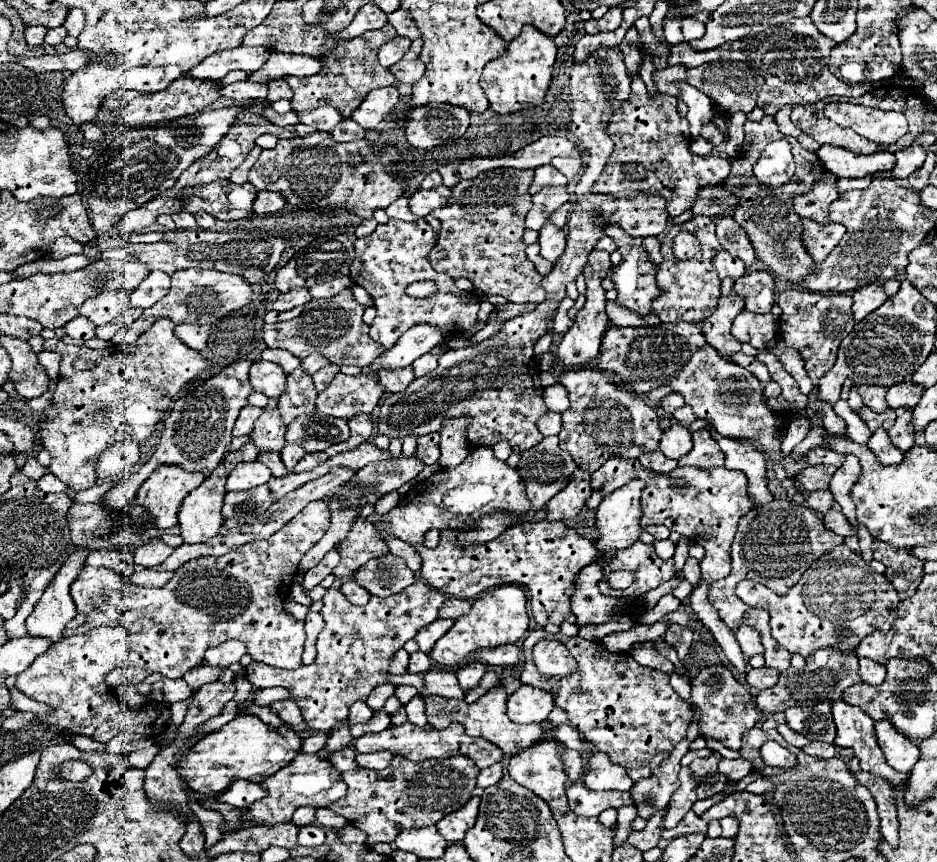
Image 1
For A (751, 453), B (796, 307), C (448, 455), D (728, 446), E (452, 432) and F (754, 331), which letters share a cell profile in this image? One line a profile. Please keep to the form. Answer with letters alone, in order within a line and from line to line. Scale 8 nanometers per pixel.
A D
B
C E
F

